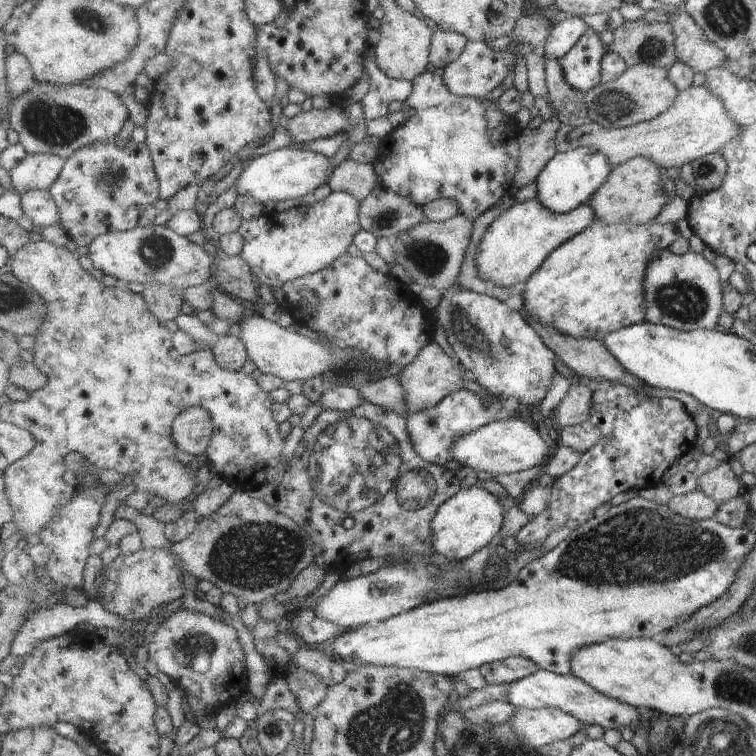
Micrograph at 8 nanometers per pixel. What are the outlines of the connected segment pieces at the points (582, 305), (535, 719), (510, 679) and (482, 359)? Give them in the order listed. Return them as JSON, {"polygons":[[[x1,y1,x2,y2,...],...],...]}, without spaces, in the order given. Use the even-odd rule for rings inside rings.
{"polygons":[[[596,219,585,232,554,250,543,262,543,266,525,282,524,290,520,294,524,301,522,308,541,324,559,330,563,336,602,341,611,332,619,332,621,328,629,328,646,321,647,301,643,282,646,280,651,260,677,238,688,239,691,236,692,231,685,219,666,224,651,221,639,226,625,223,610,225]],[[517,707,517,712,513,714,513,718,507,724,521,738,523,747,531,748,553,746,561,741,571,740,574,734,586,728,581,720,577,720,575,716,571,716,571,714,558,708,525,709]],[[511,657,501,661,487,663,478,670,489,686,513,684,523,680,539,670,539,664,523,657]],[[450,288,443,292,433,315,444,328,460,364,475,377,477,384,526,413,528,407,541,404,553,375,559,374,555,366,557,354,520,311,488,296,487,292,478,294]]]}

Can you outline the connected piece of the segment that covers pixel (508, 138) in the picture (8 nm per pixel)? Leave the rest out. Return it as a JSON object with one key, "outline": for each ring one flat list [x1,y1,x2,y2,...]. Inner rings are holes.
{"outline":[[425,71,412,83,414,91,405,105,414,108,416,113,383,138,378,160,373,164,377,180,387,190,410,198,422,207,442,198,455,200,459,204,459,215,466,216,476,224,478,218,501,203,513,187,522,155,518,138,521,130,513,116,507,116,499,110,496,100,459,97,447,88,439,74]]}

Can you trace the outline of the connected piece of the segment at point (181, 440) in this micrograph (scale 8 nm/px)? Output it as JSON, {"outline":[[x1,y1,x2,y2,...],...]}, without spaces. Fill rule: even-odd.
{"outline":[[189,408,174,422,174,441,189,454,207,454,212,436,214,420,204,408]]}

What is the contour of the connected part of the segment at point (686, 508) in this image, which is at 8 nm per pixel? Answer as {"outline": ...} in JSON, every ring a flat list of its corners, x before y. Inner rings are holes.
{"outline":[[698,488,689,494,672,495,666,505,671,512,694,521,711,519,718,510,718,504]]}

